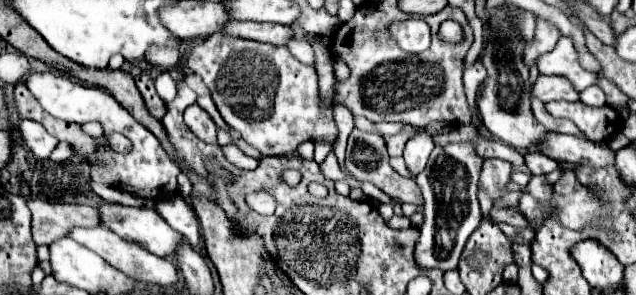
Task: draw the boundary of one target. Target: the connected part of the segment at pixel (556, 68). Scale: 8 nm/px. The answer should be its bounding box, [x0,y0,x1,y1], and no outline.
[536,37,598,91]

